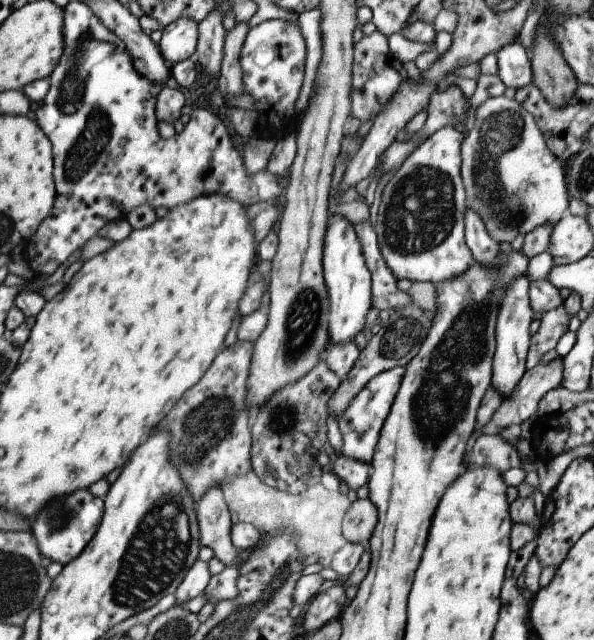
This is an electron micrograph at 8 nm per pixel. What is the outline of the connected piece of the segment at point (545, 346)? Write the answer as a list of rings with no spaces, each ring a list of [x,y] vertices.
[[[563,305],[555,307],[543,314],[539,327],[530,336],[525,359],[525,369],[529,370],[541,364],[541,357],[554,350],[559,338],[568,331],[569,315]]]

